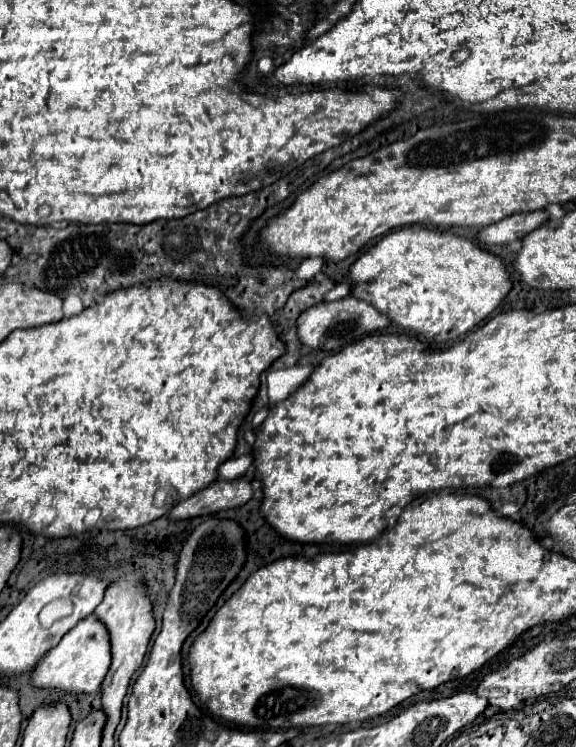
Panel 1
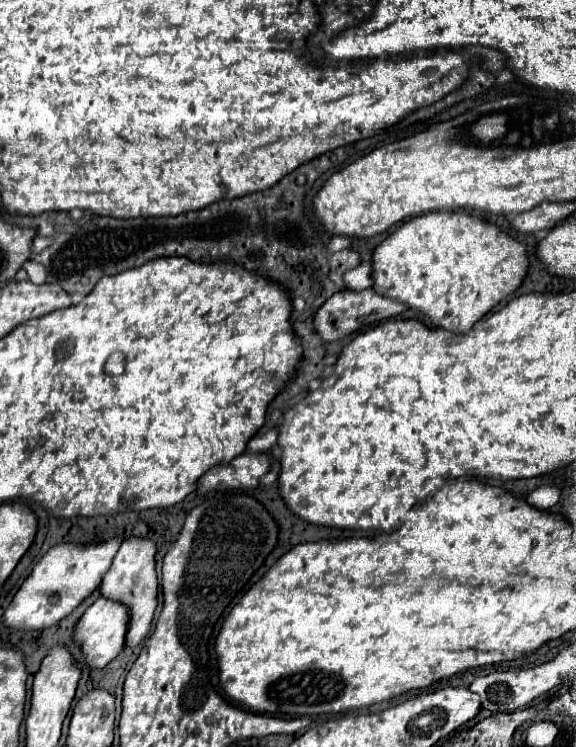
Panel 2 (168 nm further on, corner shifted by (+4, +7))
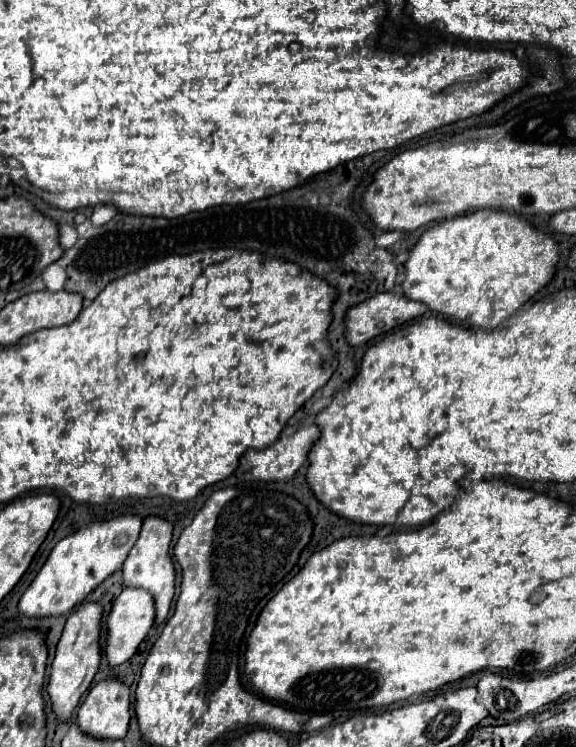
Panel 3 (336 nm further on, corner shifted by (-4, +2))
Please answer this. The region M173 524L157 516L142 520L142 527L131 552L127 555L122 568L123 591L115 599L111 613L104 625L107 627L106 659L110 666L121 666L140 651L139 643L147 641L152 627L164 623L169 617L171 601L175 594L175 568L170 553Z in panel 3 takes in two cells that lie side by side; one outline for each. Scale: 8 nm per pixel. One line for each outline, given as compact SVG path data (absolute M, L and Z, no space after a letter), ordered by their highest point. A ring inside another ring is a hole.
M157 516L144 518L139 536L120 570L124 588L143 589L153 597L155 627L164 623L169 617L171 601L175 594L175 568L169 549L173 527L172 522Z
M123 588L119 597L115 599L107 615L104 625L107 627L107 644L105 647L106 659L110 666L121 666L140 651L139 643L147 641L147 636L154 627L154 600L143 589Z

